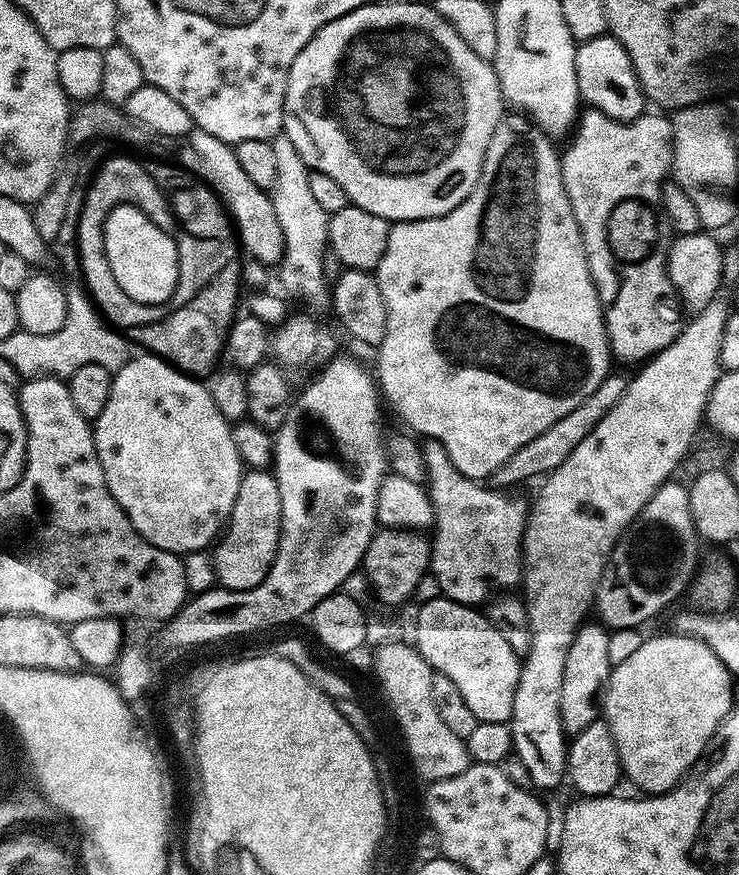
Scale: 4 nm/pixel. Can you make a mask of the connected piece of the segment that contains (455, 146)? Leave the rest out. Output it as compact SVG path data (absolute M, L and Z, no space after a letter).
M369 2L366 6L354 10L342 18L330 22L326 26L322 26L318 30L318 34L314 34L314 38L310 38L310 42L306 42L302 54L298 54L298 58L294 58L294 66L290 66L290 74L286 82L284 126L282 132L283 135L290 138L290 142L294 142L294 150L298 150L298 154L302 154L302 162L308 165L309 169L313 172L330 174L330 178L334 178L334 182L338 182L338 186L342 186L342 190L346 190L349 201L351 201L355 207L361 208L362 210L370 210L370 214L378 214L378 218L386 218L389 222L429 220L435 216L445 216L450 210L454 210L454 206L458 206L468 197L470 190L474 190L474 186L478 182L480 171L484 165L486 150L490 146L490 138L494 138L494 130L500 124L505 112L506 101L504 95L500 93L500 83L496 77L495 67L493 67L489 61L478 58L478 54L474 54L474 50L470 50L470 46L466 46L466 42L462 42L462 38L458 38L454 26L450 26L450 22L446 22L446 18L442 18L436 13L435 7L428 5L427 8L424 4L376 4L376 2Z

